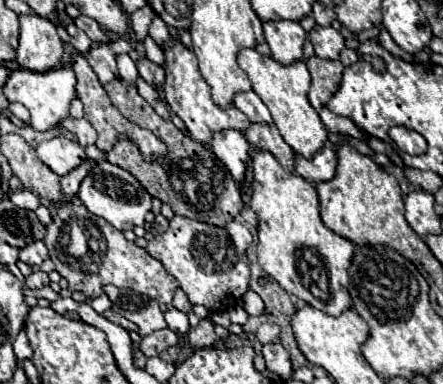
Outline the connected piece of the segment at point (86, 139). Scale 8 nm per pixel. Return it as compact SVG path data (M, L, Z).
M66 117L62 123L60 123L64 129L68 129L70 133L74 133L78 137L78 143L82 147L90 145L96 141L96 131L94 127L86 121L86 119L74 119L74 117Z

